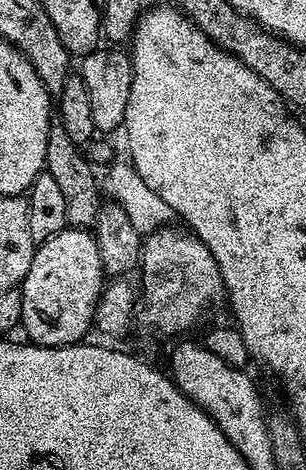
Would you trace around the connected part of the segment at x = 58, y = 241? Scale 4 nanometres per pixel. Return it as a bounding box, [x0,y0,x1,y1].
[19,228,106,348]

